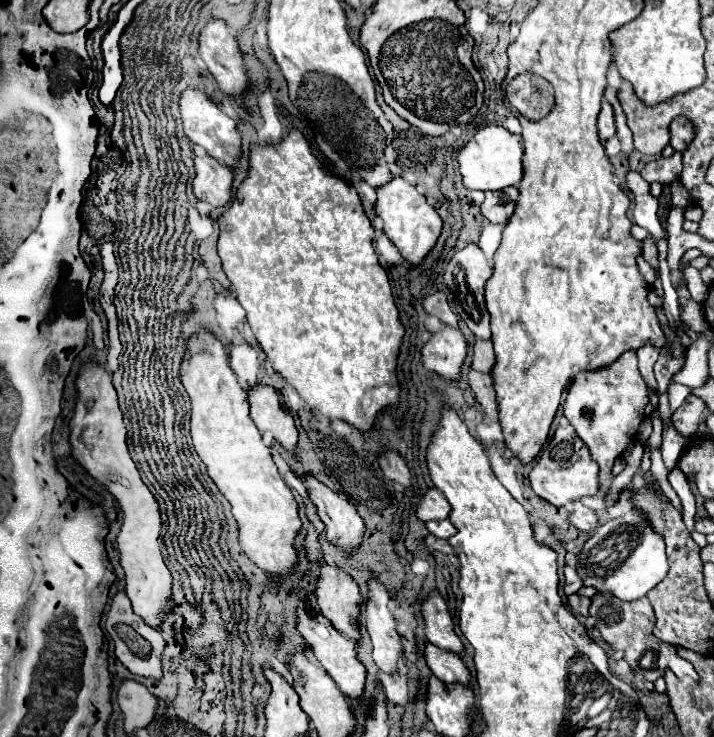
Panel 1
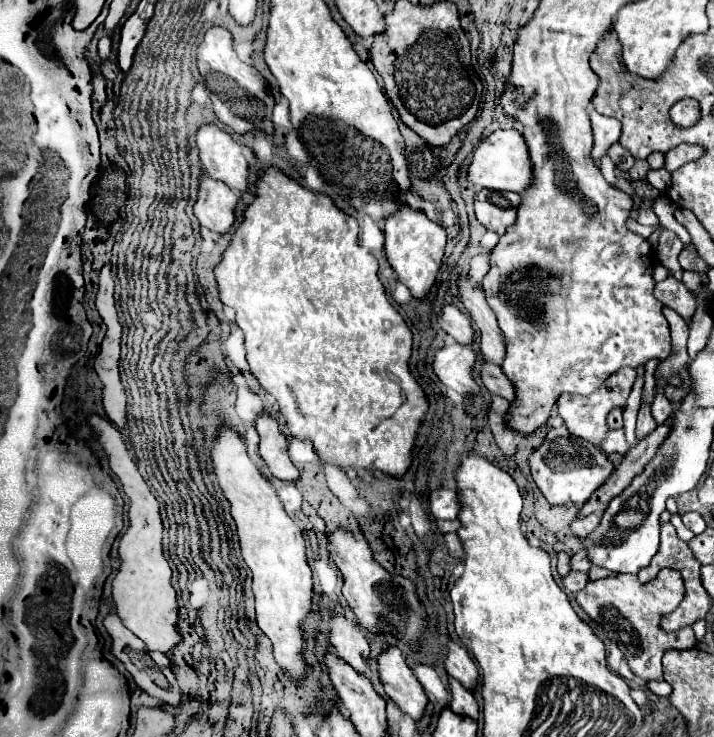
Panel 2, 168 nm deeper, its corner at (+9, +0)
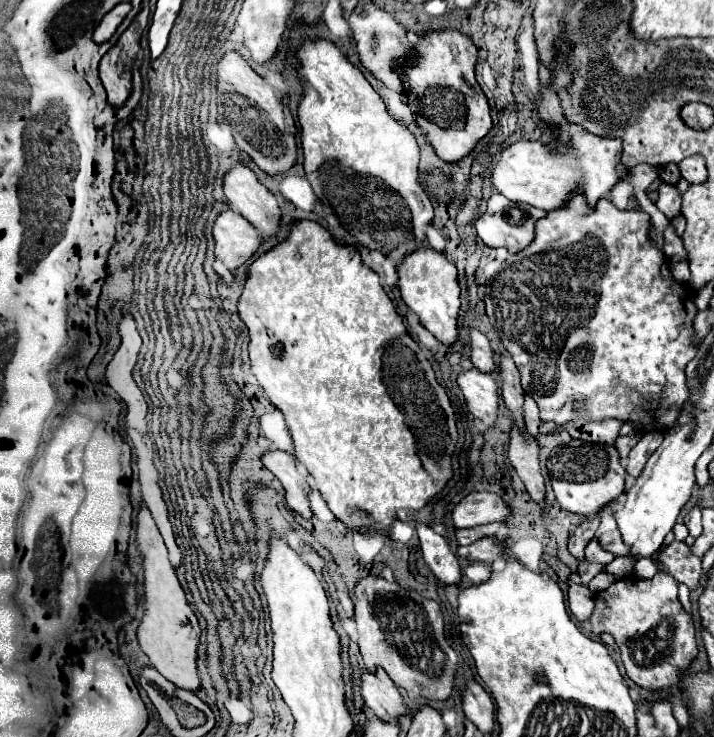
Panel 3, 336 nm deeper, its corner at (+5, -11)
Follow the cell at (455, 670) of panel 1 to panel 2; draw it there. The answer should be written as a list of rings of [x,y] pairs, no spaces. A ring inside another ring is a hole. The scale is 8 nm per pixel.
[[[449,676],[449,684],[451,684],[451,704],[449,704],[449,708],[455,714],[471,716],[471,718],[477,720],[479,718],[479,706],[477,706],[477,700],[475,700],[473,692],[463,688],[463,684],[451,680],[451,676]]]

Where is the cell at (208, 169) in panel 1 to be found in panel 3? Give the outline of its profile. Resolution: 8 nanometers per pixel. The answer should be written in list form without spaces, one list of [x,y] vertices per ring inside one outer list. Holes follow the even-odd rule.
[[[225,209],[213,227],[215,237],[215,255],[223,261],[229,271],[245,265],[261,247],[259,233],[255,227],[241,215]]]

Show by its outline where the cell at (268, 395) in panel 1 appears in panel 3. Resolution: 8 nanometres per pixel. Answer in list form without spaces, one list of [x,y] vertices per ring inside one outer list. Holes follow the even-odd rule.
[[[269,451],[263,455],[263,465],[283,483],[287,507],[303,519],[311,519],[309,507],[309,473],[297,465],[297,461],[283,451]]]

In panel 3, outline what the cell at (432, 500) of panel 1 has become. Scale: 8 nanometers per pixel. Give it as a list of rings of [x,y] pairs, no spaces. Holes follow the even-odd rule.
[[[471,493],[453,509],[455,527],[477,527],[493,521],[505,521],[513,509],[497,493]]]

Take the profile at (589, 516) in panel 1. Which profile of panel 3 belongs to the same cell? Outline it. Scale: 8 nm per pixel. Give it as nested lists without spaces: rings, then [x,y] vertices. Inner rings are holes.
[[[611,531],[611,533],[599,535],[599,543],[601,543],[603,549],[611,551],[613,555],[625,555],[627,553],[627,545],[623,543],[619,531]]]

